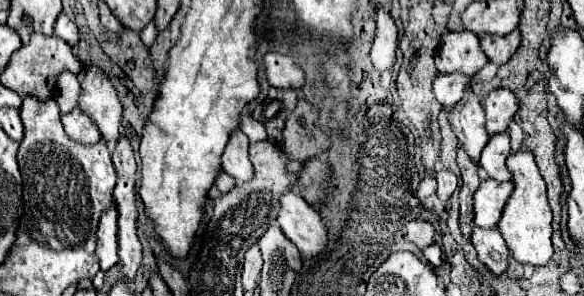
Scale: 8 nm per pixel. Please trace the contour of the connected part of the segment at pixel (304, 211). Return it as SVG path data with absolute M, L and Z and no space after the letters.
M292 190L284 192L280 198L278 224L288 240L292 240L298 250L306 256L318 254L326 246L326 228L318 212L296 196Z

